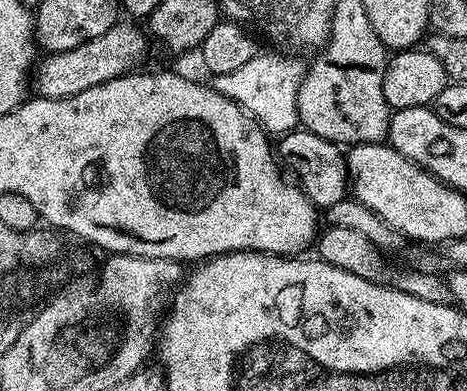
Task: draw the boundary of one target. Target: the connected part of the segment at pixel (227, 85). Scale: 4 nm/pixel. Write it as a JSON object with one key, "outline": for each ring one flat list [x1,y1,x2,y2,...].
{"outline":[[259,54,244,62,244,66,239,66,237,70,213,77,212,87,253,116,267,134,285,134,299,127,298,91,303,71,303,65,298,65,290,56]]}

